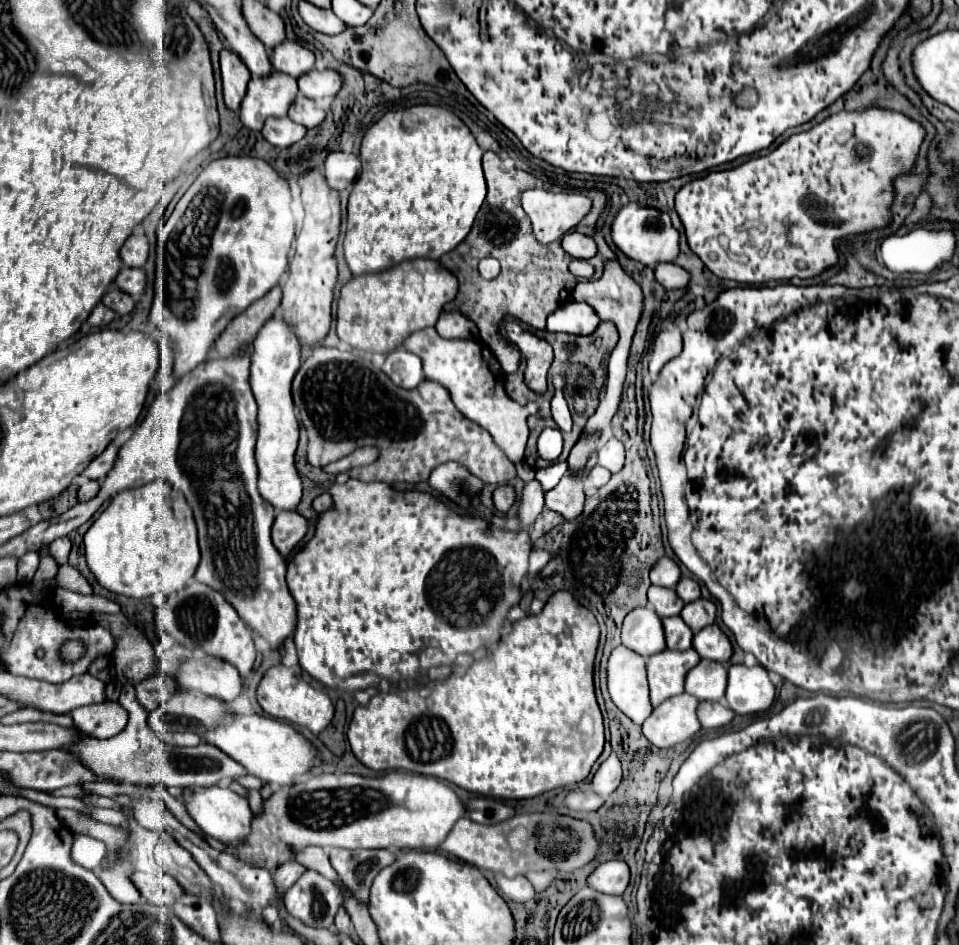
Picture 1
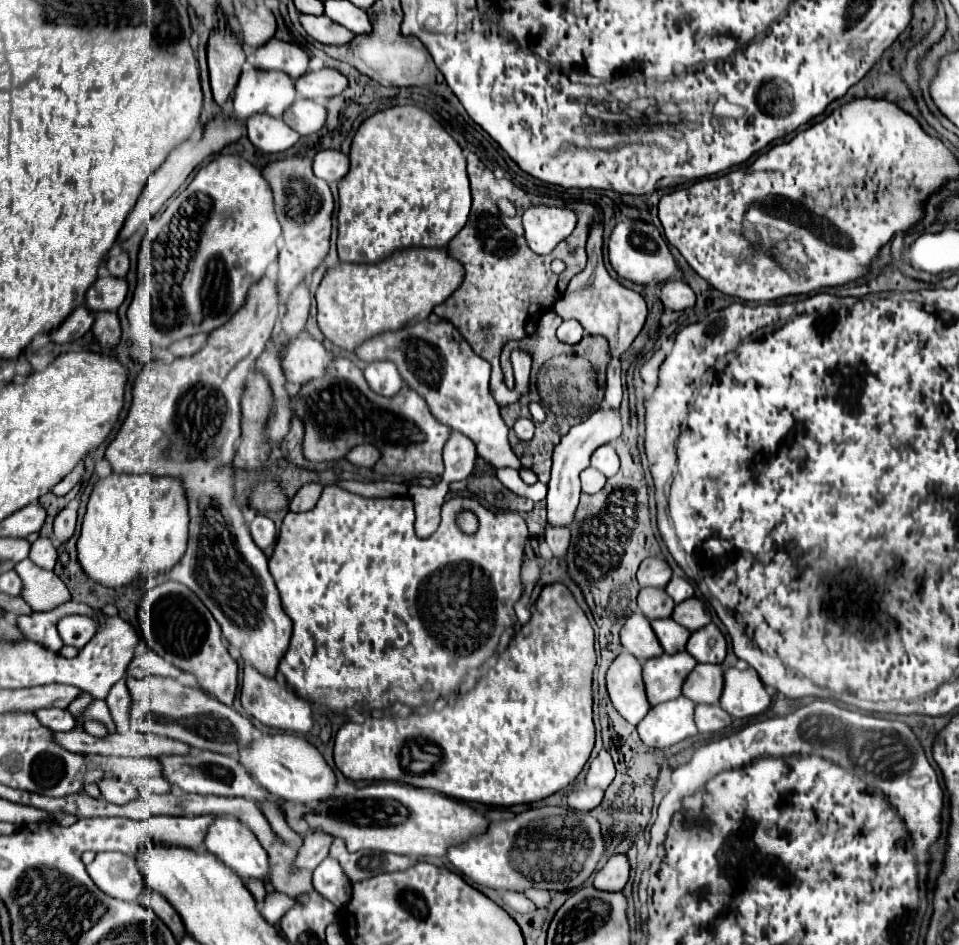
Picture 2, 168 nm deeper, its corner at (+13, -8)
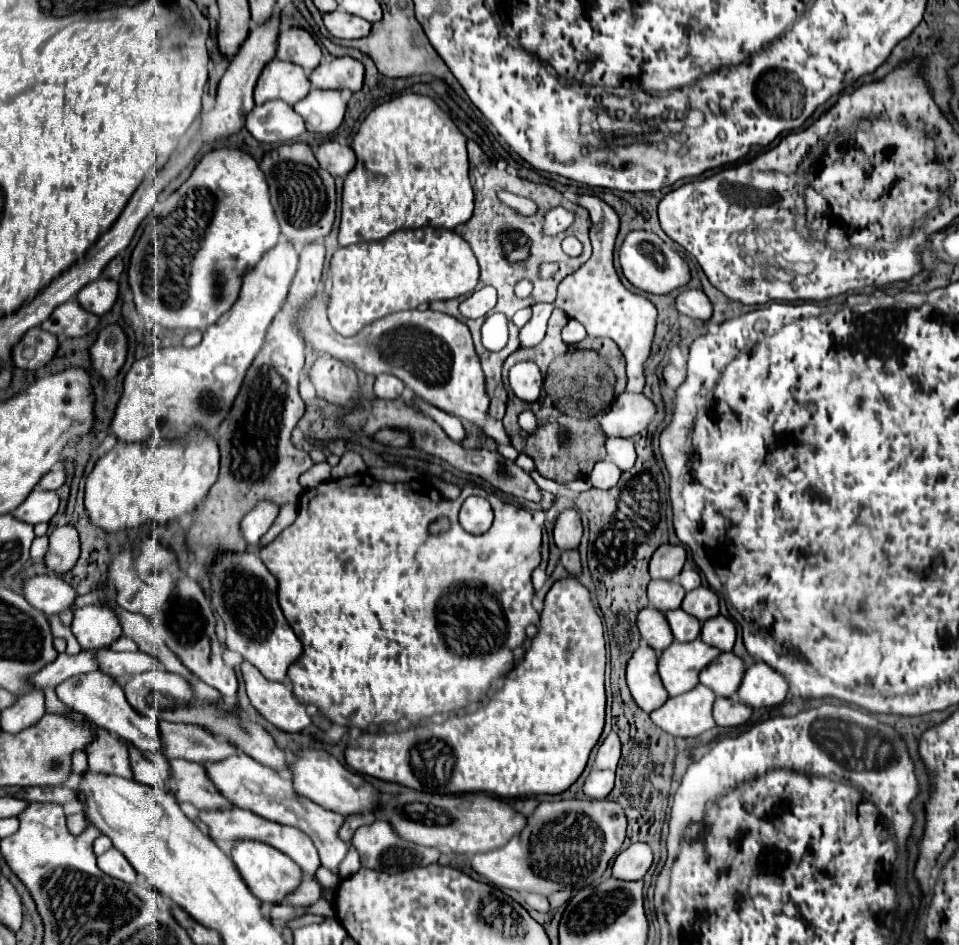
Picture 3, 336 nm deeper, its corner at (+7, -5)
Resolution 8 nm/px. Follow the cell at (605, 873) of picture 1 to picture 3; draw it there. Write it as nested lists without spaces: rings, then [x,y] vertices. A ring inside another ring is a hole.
[[[632,843],[612,865],[612,875],[622,881],[638,881],[652,865],[652,849],[646,843]]]

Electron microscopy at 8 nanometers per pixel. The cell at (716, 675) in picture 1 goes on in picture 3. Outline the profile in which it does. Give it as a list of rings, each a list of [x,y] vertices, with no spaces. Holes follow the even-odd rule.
[[[734,653],[718,655],[700,673],[700,683],[710,687],[718,697],[732,697],[742,681],[744,663]]]

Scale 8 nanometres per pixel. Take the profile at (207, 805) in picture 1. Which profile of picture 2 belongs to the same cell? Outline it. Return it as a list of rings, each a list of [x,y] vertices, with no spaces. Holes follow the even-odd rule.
[[[218,818],[208,834],[206,834],[206,840],[204,840],[204,846],[216,854],[226,866],[230,866],[238,876],[242,876],[244,880],[250,880],[250,878],[256,878],[256,880],[270,880],[270,862],[268,862],[268,852],[260,846],[258,838],[254,836],[254,832],[242,824],[240,820],[234,820],[234,818]]]

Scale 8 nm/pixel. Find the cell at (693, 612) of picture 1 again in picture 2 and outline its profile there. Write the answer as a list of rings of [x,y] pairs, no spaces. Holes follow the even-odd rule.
[[[688,598],[680,604],[676,604],[674,612],[672,612],[672,618],[686,626],[690,632],[706,626],[712,622],[712,616],[710,616],[710,610],[706,606],[706,602],[702,602],[700,598]]]

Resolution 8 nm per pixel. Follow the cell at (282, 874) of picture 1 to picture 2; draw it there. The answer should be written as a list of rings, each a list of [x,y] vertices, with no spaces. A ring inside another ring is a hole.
[[[312,832],[312,834],[304,836],[304,846],[298,850],[296,866],[314,870],[328,856],[332,842],[334,842],[334,836],[330,836],[326,832]]]

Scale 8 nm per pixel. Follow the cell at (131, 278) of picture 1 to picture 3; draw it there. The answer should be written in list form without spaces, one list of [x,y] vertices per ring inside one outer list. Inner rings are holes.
[[[100,277],[92,283],[88,283],[76,297],[76,301],[86,309],[92,311],[96,315],[104,315],[112,309],[112,305],[118,299],[118,283],[108,279],[108,277]]]

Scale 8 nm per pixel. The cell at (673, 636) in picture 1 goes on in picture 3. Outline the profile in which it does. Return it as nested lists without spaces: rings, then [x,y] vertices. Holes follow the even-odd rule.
[[[682,609],[668,611],[668,613],[666,613],[666,619],[668,619],[668,625],[670,625],[672,633],[674,633],[674,639],[680,641],[680,643],[694,641],[694,639],[700,635],[702,623],[700,623],[696,617],[684,613]]]

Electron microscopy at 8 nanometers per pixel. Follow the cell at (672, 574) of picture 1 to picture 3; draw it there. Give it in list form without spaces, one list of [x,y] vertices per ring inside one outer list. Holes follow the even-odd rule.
[[[660,545],[650,559],[652,579],[676,579],[686,561],[686,551],[682,545]]]

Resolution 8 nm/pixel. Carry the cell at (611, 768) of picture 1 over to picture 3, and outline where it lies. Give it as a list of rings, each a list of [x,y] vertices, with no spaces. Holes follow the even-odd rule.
[[[610,733],[596,753],[596,769],[616,771],[620,761],[620,739],[616,733]]]

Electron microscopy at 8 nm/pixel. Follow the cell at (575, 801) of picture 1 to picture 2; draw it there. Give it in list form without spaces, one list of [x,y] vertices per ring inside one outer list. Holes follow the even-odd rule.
[[[586,788],[586,790],[574,790],[568,796],[568,806],[574,810],[584,810],[590,812],[592,808],[596,808],[604,798],[604,790],[602,788]]]

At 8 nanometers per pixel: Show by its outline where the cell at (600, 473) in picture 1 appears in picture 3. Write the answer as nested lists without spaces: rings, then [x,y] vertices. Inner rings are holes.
[[[608,459],[596,463],[590,473],[590,483],[598,489],[612,489],[618,483],[618,479],[620,479],[620,469]]]

